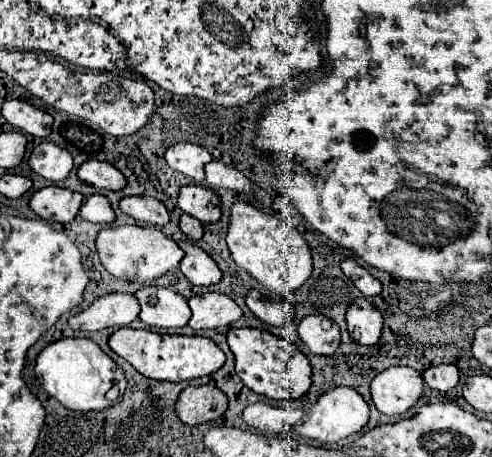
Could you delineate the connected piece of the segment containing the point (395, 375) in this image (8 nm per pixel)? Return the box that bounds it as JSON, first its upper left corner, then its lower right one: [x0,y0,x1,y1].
[371,366,423,416]

